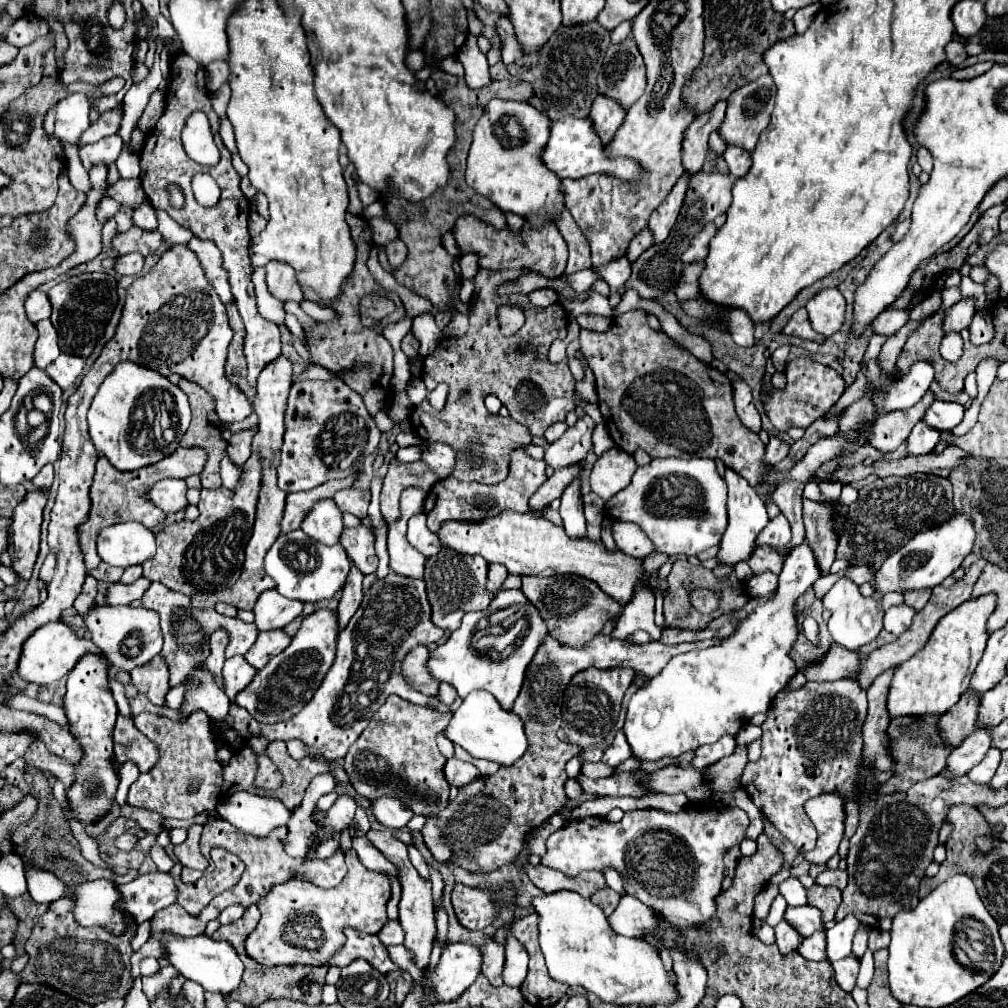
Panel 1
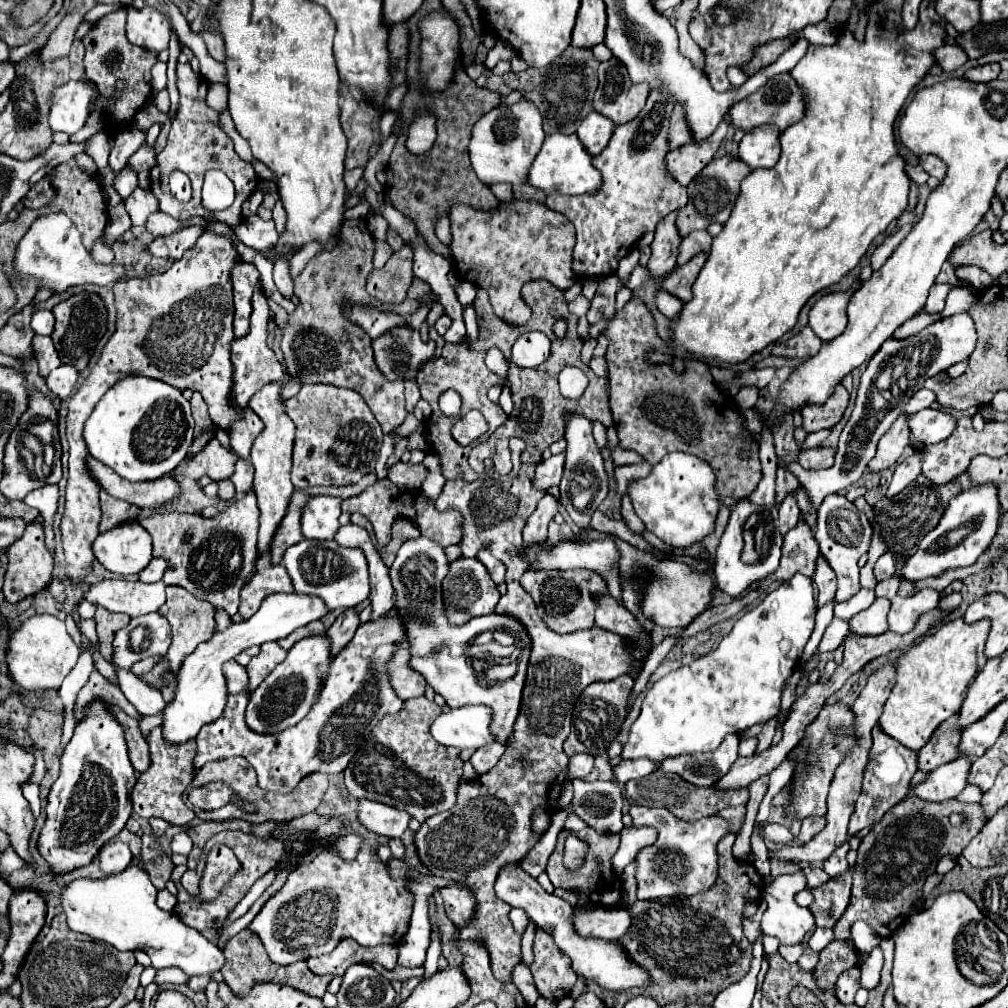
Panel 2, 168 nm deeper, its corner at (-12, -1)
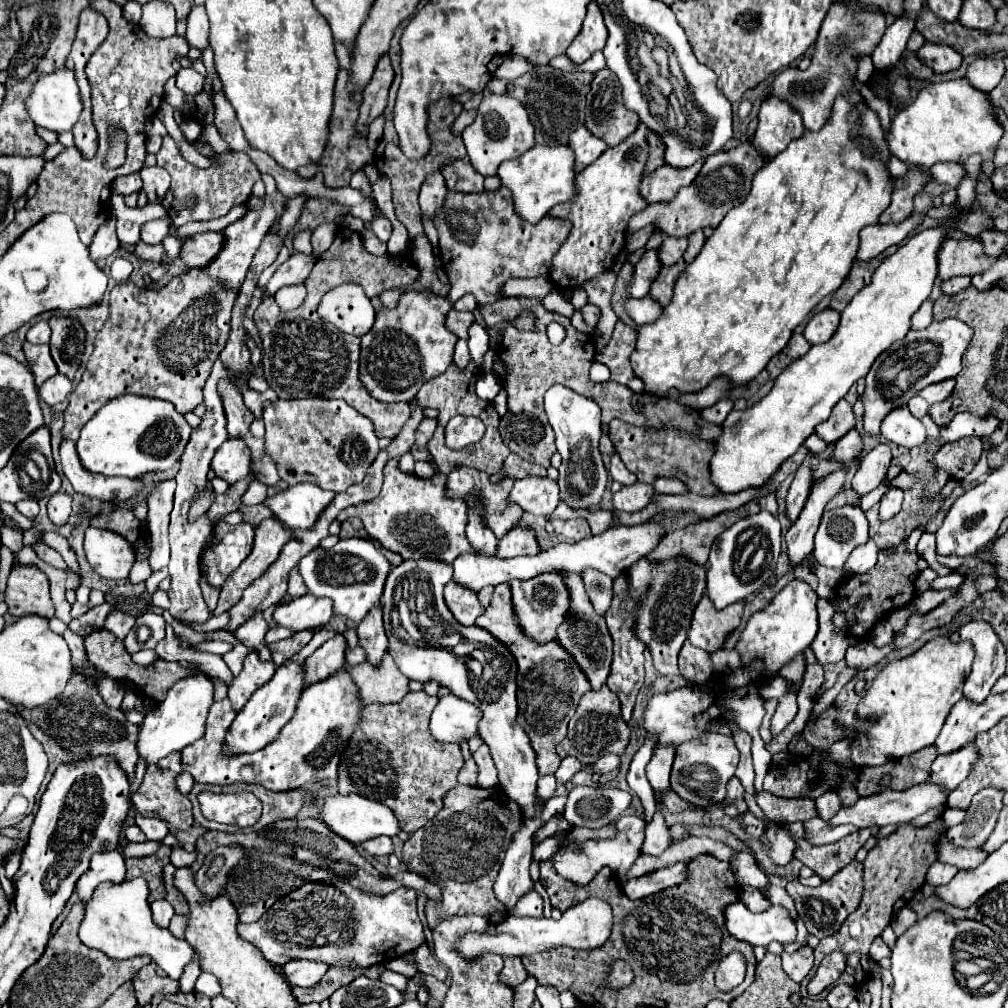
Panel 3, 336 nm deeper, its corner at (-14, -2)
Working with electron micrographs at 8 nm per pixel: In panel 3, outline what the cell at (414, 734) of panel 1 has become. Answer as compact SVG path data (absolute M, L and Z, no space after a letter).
M420 690L410 692L398 704L372 704L364 708L360 728L352 734L340 760L340 794L356 792L386 804L410 834L442 810L444 796L458 784L458 772L464 766L458 744L440 744L430 736L428 720L436 704L438 696L428 696Z

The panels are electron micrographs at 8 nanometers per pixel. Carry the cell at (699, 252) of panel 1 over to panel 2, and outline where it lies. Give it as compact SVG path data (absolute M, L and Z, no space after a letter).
M692 231L690 235L682 237L682 243L680 243L680 247L678 247L676 265L684 265L684 263L690 261L696 253L708 251L710 245L712 245L712 235L708 235L708 231Z

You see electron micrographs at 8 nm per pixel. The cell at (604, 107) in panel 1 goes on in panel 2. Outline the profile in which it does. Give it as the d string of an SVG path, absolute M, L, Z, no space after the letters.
M592 111L584 121L582 125L578 127L578 139L580 143L584 143L586 151L590 151L590 155L598 155L606 143L610 141L612 137L612 131L614 131L614 123L610 123L610 119L606 119L604 115Z

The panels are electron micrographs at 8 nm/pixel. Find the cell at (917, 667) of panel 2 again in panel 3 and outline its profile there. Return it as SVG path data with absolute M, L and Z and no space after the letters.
M936 636L912 656L886 664L856 708L858 716L880 718L874 728L866 730L856 740L852 754L854 764L880 766L886 764L888 756L910 756L932 746L948 712L962 698L962 684L972 670L972 662L974 646L970 640L952 642L950 636Z

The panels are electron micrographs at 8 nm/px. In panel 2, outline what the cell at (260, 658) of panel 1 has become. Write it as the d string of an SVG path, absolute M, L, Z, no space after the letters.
M262 643L260 647L260 653L250 659L250 663L246 665L246 671L248 671L248 679L250 679L250 687L246 687L248 693L252 693L264 679L266 675L270 675L270 671L284 661L288 651L284 651L280 645L276 643Z

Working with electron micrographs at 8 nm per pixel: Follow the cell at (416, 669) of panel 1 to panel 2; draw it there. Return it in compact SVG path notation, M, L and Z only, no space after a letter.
M402 647L394 653L394 659L390 659L388 663L390 685L394 687L394 693L402 701L424 695L424 689L426 689L426 679L422 679L420 673L412 671L408 667L408 661L410 661L410 653L406 647Z

